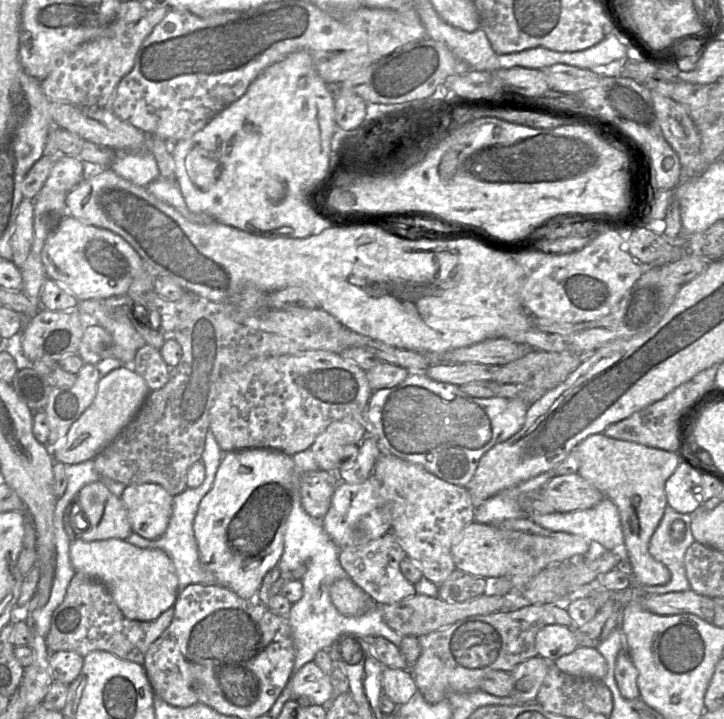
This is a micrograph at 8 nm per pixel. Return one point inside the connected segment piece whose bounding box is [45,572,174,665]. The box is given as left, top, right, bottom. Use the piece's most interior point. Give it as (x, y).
(88, 619)

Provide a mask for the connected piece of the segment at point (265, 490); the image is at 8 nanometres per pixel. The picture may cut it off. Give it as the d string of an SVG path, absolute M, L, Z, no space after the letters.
M273 449L226 452L211 490L201 500L193 523L201 564L216 577L217 586L233 591L245 600L255 600L268 571L276 567L284 549L285 526L293 507L294 461Z

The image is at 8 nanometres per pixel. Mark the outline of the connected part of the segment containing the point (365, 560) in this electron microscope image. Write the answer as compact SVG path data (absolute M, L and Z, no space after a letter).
M389 532L366 544L340 549L339 562L348 577L376 603L376 605L394 604L416 595L415 586L400 570L400 562L406 553Z

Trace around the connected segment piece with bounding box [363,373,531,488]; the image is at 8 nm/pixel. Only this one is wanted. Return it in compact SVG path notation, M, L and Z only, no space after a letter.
M410 373L400 384L375 390L366 410L367 433L372 432L382 450L422 466L439 479L465 488L473 478L481 457L523 427L529 405L503 397L475 398L457 385L434 381L424 373Z

